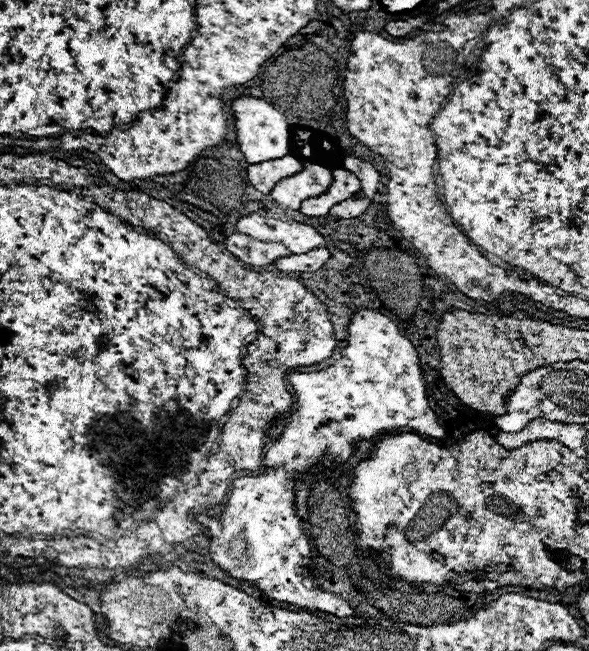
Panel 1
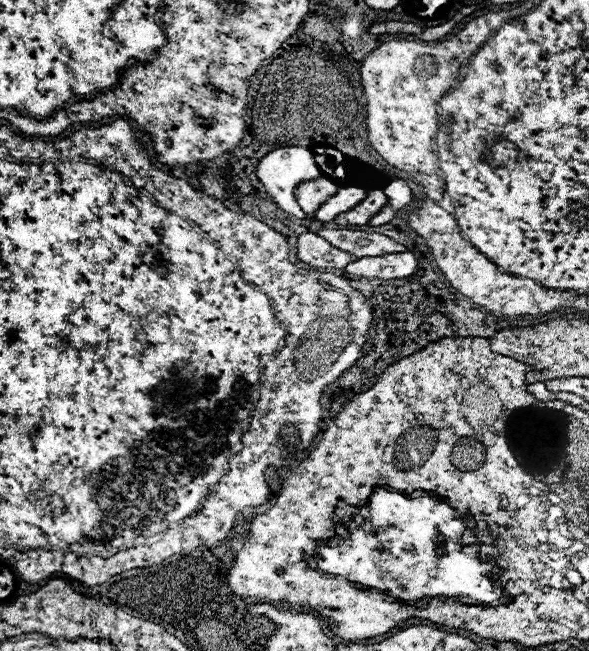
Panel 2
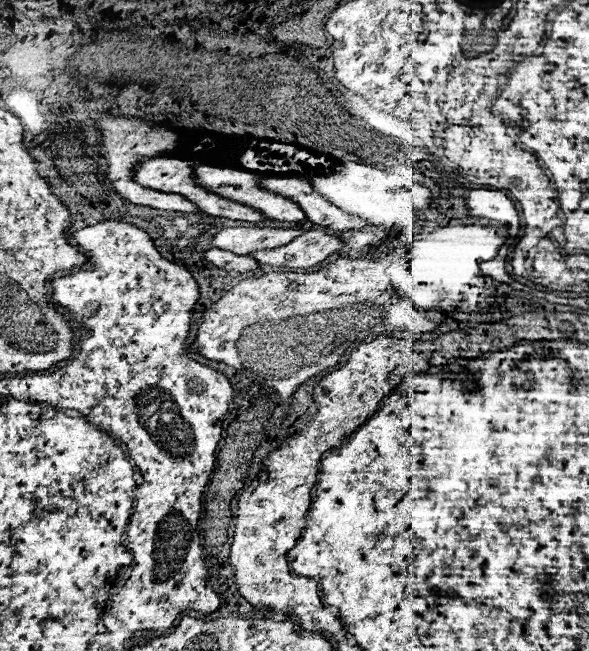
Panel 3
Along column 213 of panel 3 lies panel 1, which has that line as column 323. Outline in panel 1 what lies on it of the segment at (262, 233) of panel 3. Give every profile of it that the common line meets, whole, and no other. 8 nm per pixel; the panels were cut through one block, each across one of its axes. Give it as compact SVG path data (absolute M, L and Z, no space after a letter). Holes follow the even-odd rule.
M258 214L244 216L236 222L236 230L242 234L248 234L254 240L262 242L280 242L284 244L292 254L302 254L308 250L314 250L318 246L324 246L324 238L306 224L300 222L284 222L274 218L264 218Z

